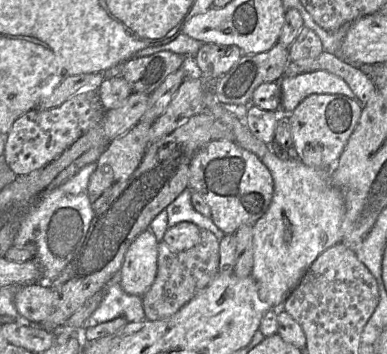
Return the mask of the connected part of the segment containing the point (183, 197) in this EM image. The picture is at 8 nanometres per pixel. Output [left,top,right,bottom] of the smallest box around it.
[165,187,225,241]

